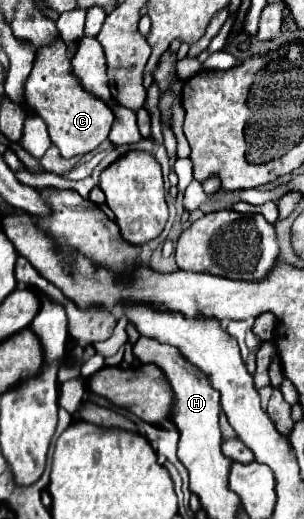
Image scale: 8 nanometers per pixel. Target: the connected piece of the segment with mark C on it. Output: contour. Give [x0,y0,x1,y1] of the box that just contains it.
[25,40,113,158]

